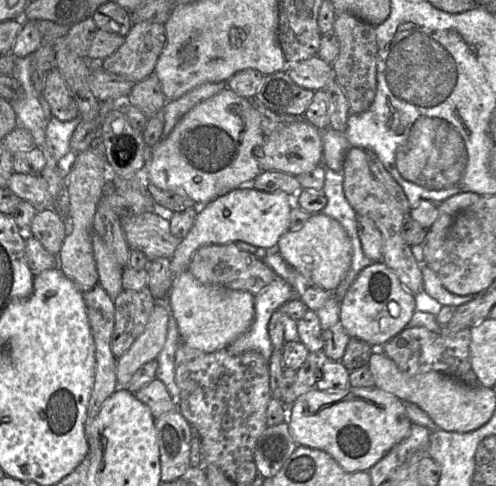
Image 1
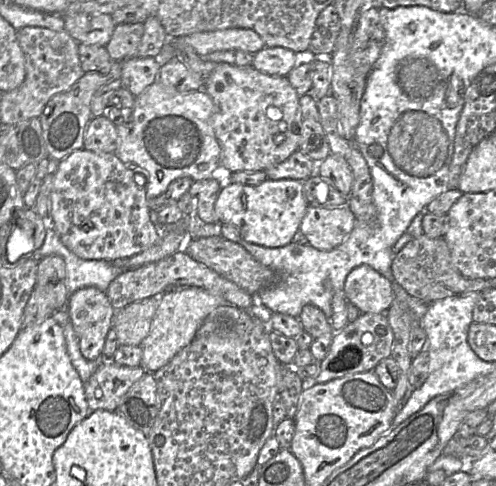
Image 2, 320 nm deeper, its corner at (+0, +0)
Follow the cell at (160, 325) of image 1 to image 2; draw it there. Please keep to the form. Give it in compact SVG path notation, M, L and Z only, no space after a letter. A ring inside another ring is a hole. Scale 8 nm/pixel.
M149 297L133 302L113 316L112 329L119 345L139 346L149 334L158 306L158 297Z

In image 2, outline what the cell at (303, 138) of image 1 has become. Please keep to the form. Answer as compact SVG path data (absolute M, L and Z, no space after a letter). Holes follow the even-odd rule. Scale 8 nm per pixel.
M218 63L205 79L204 90L213 101L212 127L221 148L220 168L226 172L265 171L290 157L301 144L299 95L286 77L271 76L252 66Z

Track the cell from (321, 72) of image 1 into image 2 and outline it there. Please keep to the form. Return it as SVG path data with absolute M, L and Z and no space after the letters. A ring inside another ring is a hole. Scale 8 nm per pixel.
M265 46L253 55L252 67L271 76L286 77L297 63L297 54L292 50Z

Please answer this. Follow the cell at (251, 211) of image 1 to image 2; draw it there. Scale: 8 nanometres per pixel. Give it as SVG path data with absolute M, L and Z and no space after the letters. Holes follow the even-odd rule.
M266 179L256 186L224 183L214 205L216 222L235 226L248 243L265 247L282 247L294 241L308 203L303 194L303 181Z

